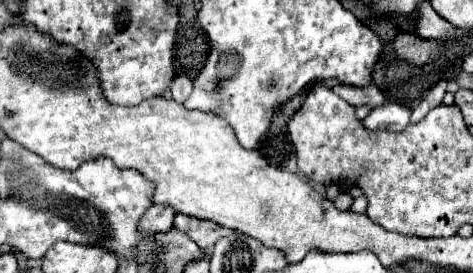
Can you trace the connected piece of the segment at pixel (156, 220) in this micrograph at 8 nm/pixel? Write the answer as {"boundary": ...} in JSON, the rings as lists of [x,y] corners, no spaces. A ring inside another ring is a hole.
{"boundary":[[[150,206],[140,222],[138,222],[138,230],[140,232],[164,232],[166,228],[172,226],[172,220],[174,220],[174,208],[166,208],[166,206]]]}

